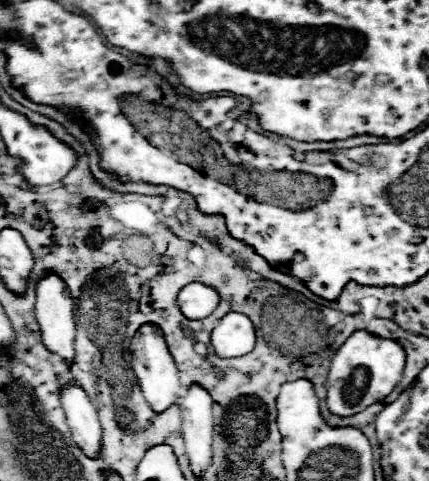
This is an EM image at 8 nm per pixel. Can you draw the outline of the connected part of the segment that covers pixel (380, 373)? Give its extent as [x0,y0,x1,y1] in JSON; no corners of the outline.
[327,330,405,416]

